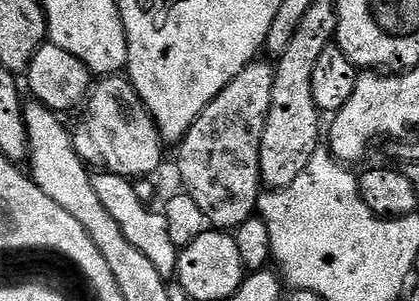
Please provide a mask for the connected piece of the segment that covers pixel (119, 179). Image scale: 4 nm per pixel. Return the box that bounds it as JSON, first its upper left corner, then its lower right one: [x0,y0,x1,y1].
[91,171,180,279]

